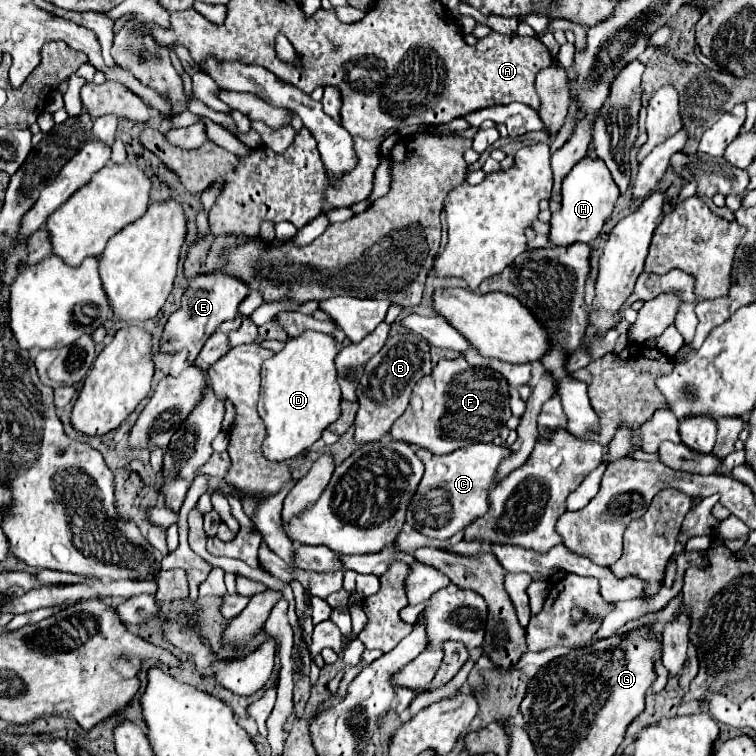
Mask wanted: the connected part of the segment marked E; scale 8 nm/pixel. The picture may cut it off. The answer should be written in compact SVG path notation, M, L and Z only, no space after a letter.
M203 274L189 278L189 288L183 294L181 308L169 316L165 324L165 336L177 340L183 348L189 348L189 362L195 360L199 350L203 348L205 340L217 330L217 326L225 320L233 320L239 316L239 304L249 294L249 284L241 278L231 278L231 274Z

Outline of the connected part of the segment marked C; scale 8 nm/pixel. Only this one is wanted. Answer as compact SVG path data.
M473 444L459 448L453 454L437 456L427 448L419 448L417 456L425 462L425 476L409 504L407 522L411 522L421 534L429 538L447 540L457 532L463 532L473 520L485 516L489 510L489 490L493 486L497 468L503 458L511 456L511 448L491 444Z

